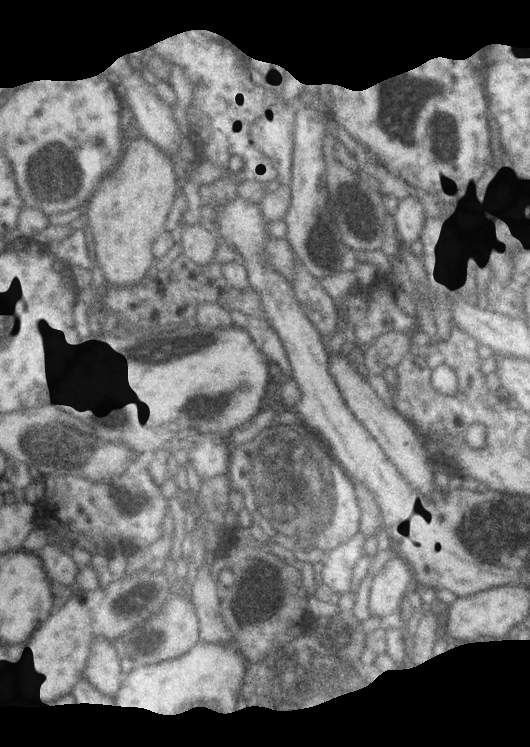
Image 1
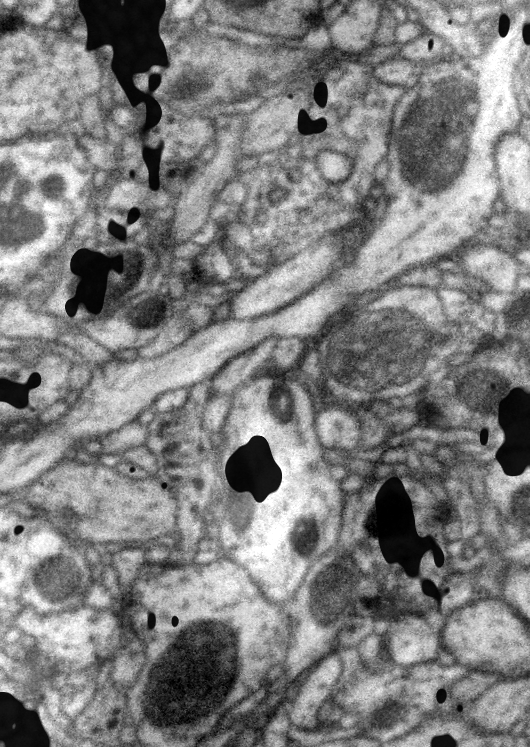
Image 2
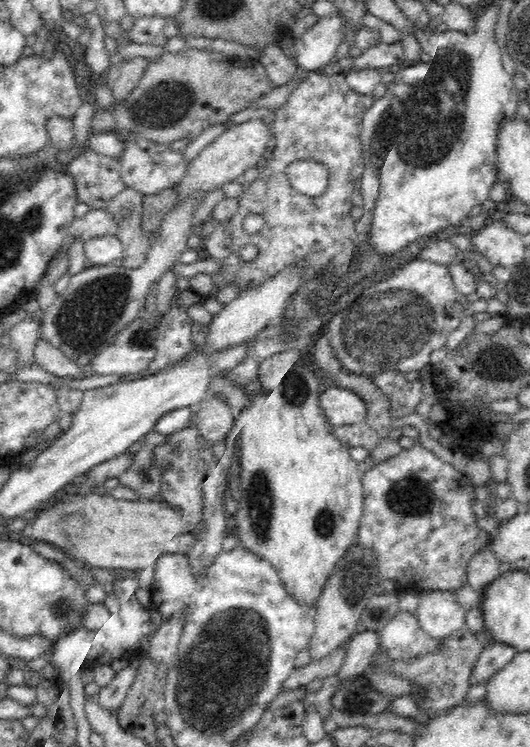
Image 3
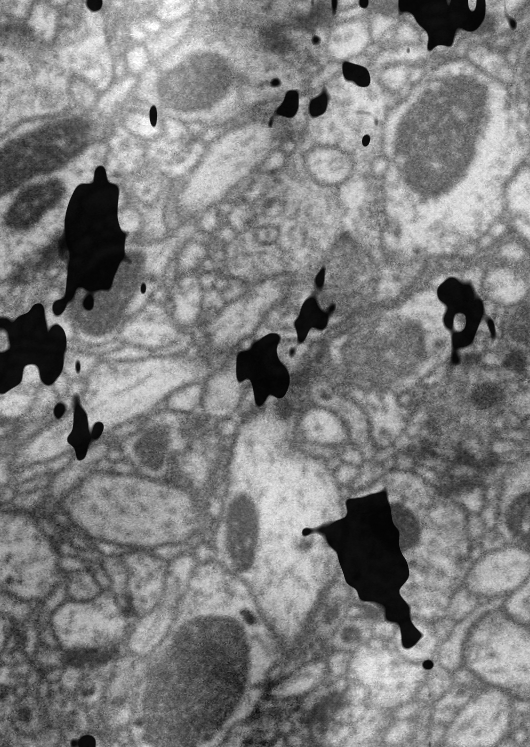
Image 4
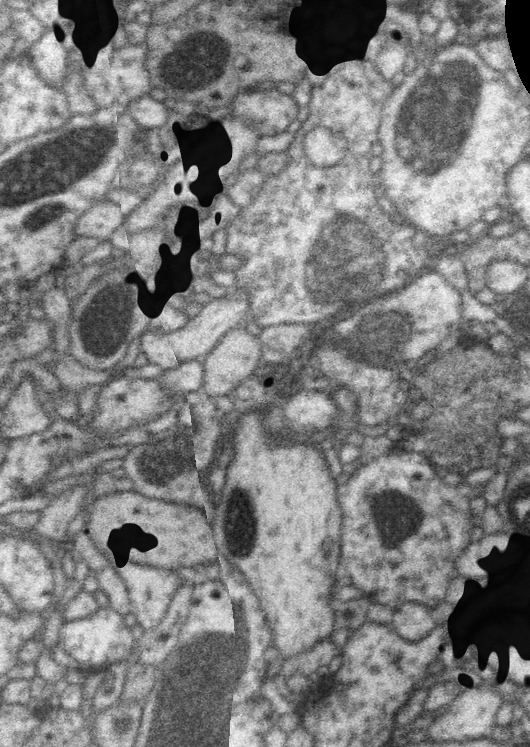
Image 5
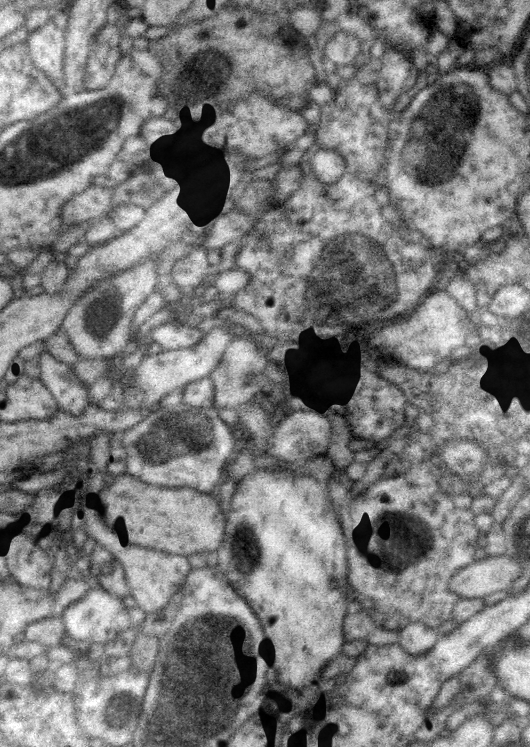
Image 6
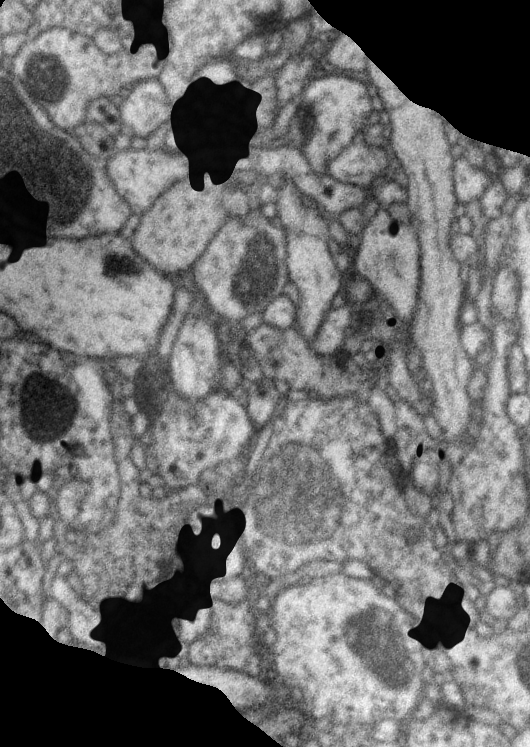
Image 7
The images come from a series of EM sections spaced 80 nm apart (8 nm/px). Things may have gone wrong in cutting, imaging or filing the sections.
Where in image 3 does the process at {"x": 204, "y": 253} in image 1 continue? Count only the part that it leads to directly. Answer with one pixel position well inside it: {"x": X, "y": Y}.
{"x": 113, "y": 469}

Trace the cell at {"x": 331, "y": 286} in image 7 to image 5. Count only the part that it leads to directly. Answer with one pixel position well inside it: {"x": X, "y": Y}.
{"x": 195, "y": 341}

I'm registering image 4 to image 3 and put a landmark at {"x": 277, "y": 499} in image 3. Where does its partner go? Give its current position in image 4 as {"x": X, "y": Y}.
{"x": 259, "y": 514}

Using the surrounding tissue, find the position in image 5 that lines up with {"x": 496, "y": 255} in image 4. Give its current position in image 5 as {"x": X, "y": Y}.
{"x": 493, "y": 237}

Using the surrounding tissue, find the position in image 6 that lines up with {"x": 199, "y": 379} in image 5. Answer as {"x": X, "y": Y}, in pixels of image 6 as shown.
{"x": 202, "y": 397}

